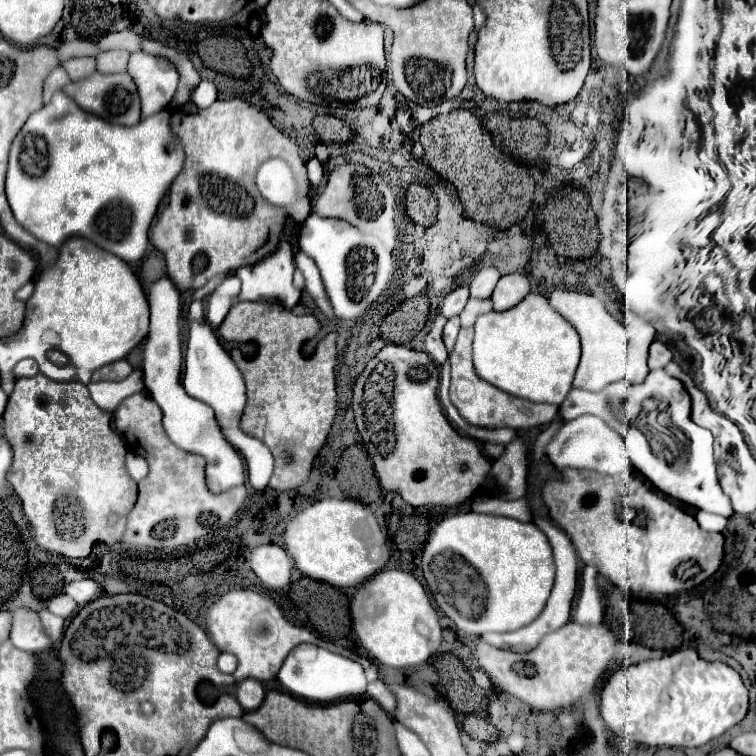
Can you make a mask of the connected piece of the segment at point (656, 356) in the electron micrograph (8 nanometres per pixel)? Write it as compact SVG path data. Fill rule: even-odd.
M654 341L650 345L650 367L664 367L672 359L672 349L664 341Z

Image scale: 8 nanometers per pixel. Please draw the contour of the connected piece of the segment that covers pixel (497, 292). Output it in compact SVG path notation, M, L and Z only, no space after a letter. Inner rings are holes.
M520 273L502 275L492 293L494 311L508 311L516 307L516 303L520 303L528 293L530 293L530 281L526 275Z

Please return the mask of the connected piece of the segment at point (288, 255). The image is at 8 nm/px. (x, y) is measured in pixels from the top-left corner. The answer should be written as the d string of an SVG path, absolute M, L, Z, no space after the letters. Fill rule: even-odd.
M282 241L280 247L264 257L262 261L254 265L240 267L236 275L242 281L242 291L238 299L248 299L248 301L270 301L270 303L280 303L284 309L292 309L300 301L300 291L292 285L292 273L294 273L294 251L288 241Z

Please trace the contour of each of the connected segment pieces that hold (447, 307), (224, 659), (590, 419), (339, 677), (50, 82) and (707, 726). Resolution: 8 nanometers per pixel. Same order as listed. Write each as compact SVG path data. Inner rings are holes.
M464 285L464 287L458 287L458 289L454 289L452 293L446 295L440 313L442 313L446 319L450 319L450 317L454 317L454 315L460 315L460 311L466 307L466 303L468 303L468 287Z
M220 653L220 657L218 657L218 667L220 667L224 673L234 673L236 667L238 667L238 659L236 659L232 653Z
M580 415L572 421L566 421L556 435L552 437L552 441L544 447L548 459L552 461L552 465L560 471L564 469L590 469L602 475L620 475L626 473L630 469L630 457L622 447L622 437L616 429L608 427L608 423L604 423L604 419L596 417L596 415Z
M306 643L294 647L294 651L286 657L284 665L280 667L278 681L290 695L312 703L332 703L348 697L360 697L366 693L366 687L368 687L368 681L360 663L344 655L336 655L328 649L306 645Z
M56 67L44 81L44 103L48 103L52 93L60 91L68 83L70 83L70 79L68 79L68 73L64 71L64 67Z
M678 649L670 655L664 655L660 659L650 659L650 661L644 661L644 663L638 663L638 665L630 665L626 669L620 669L616 671L608 683L604 685L602 689L602 701L600 701L600 713L604 715L606 723L610 725L610 729L616 733L616 735L626 735L630 741L634 743L640 743L640 745L648 745L648 747L702 747L706 745L708 741L724 735L728 729L732 729L734 725L738 725L746 713L748 713L748 689L746 685L742 683L742 677L738 671L734 671L730 665L726 663L708 663L704 661L694 649Z

